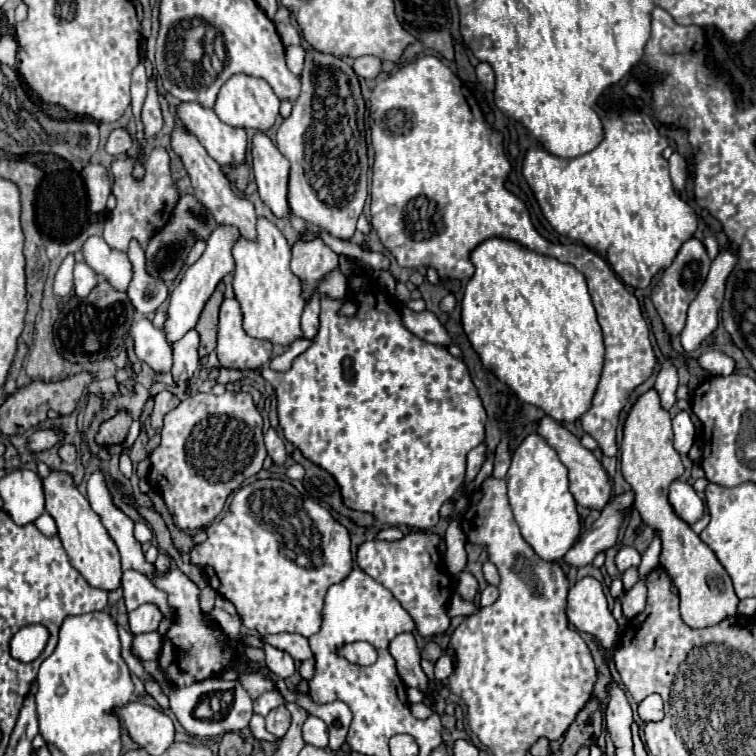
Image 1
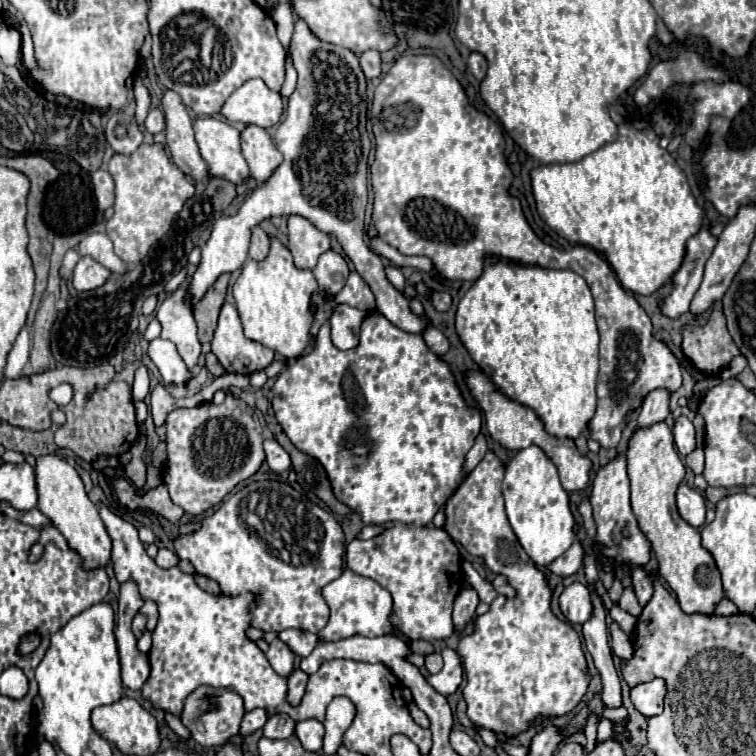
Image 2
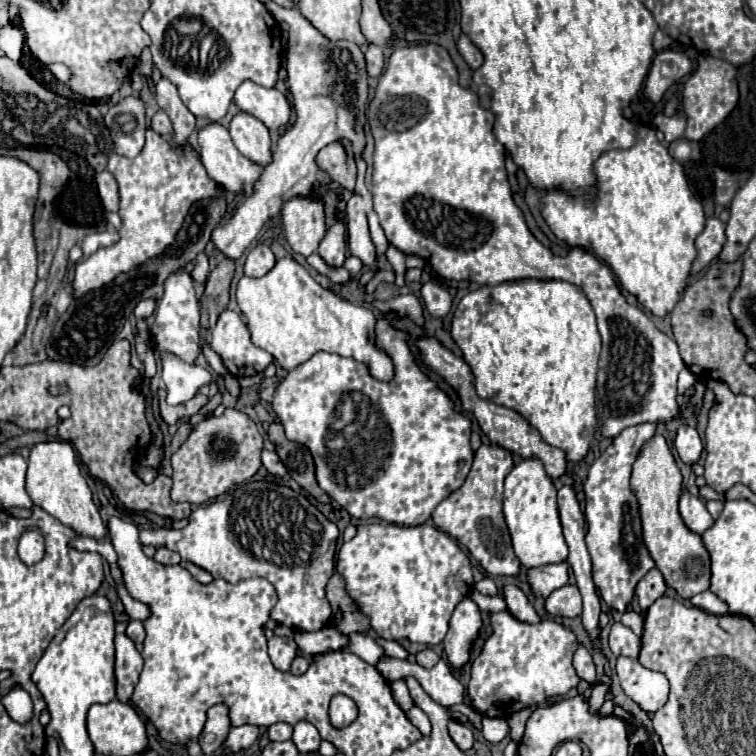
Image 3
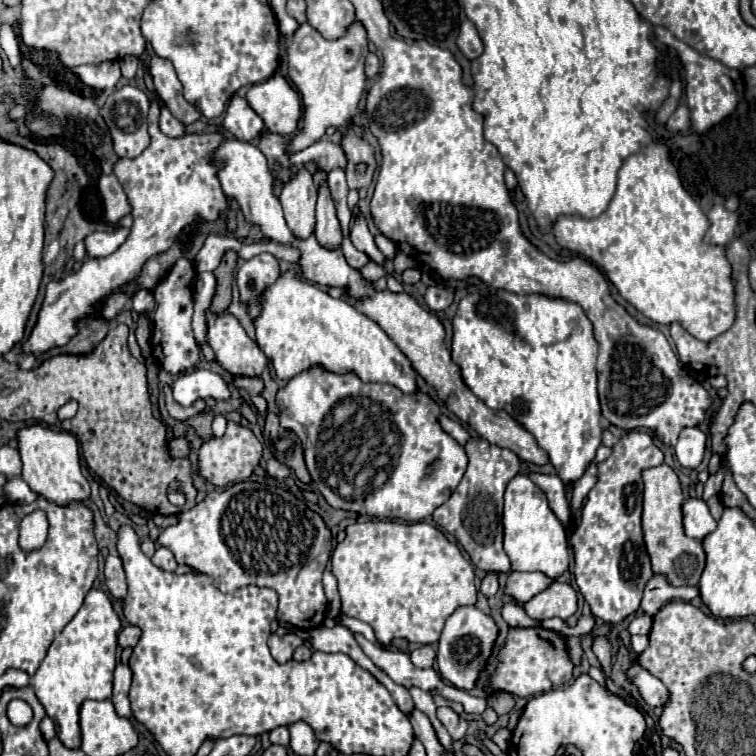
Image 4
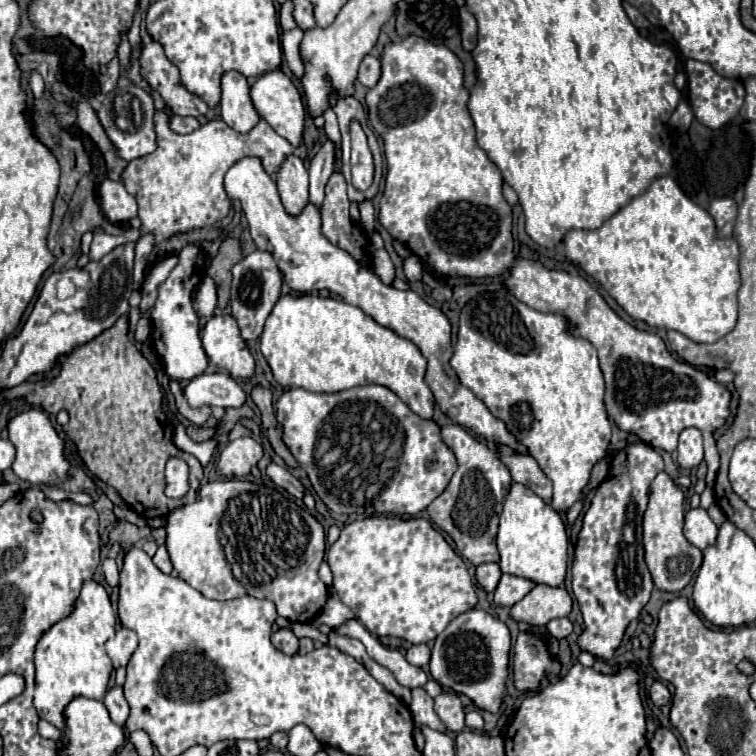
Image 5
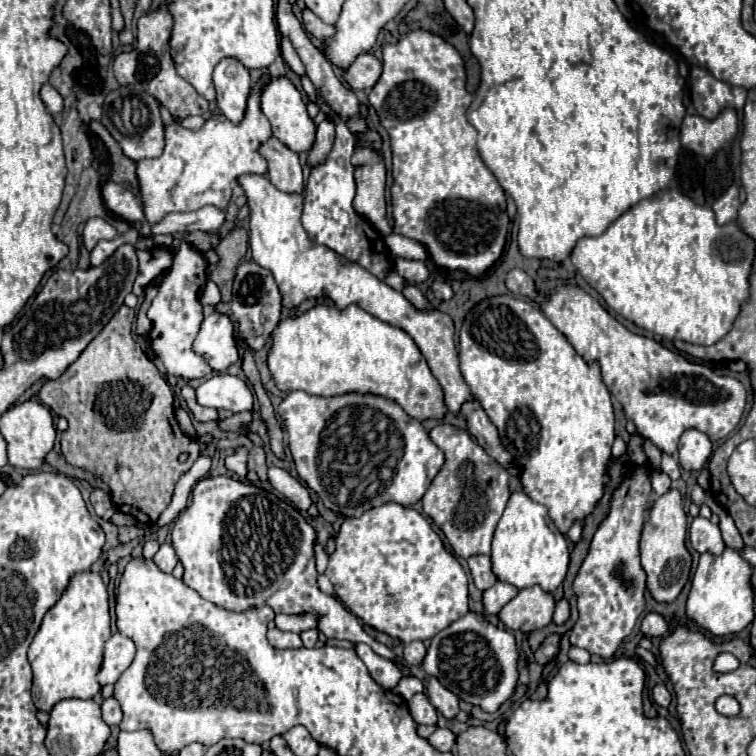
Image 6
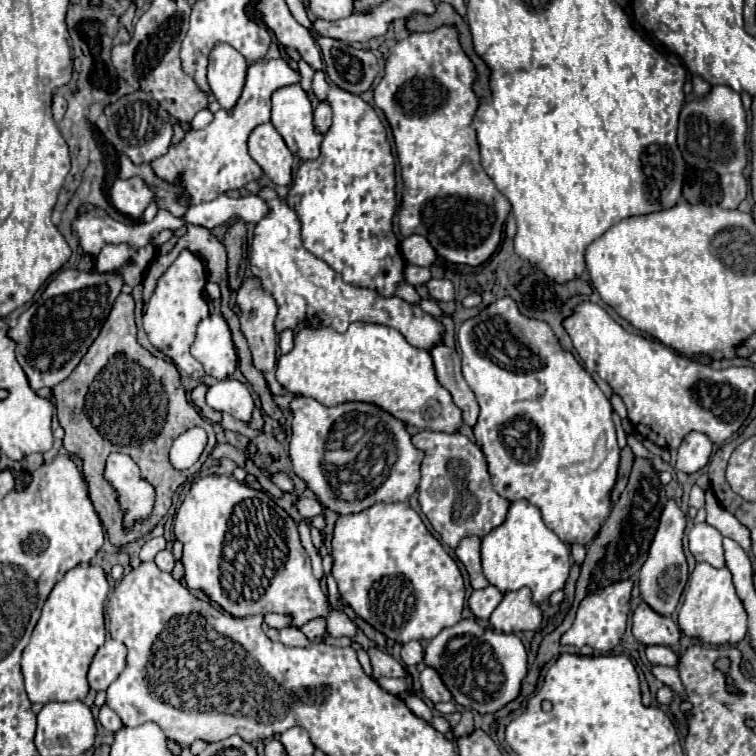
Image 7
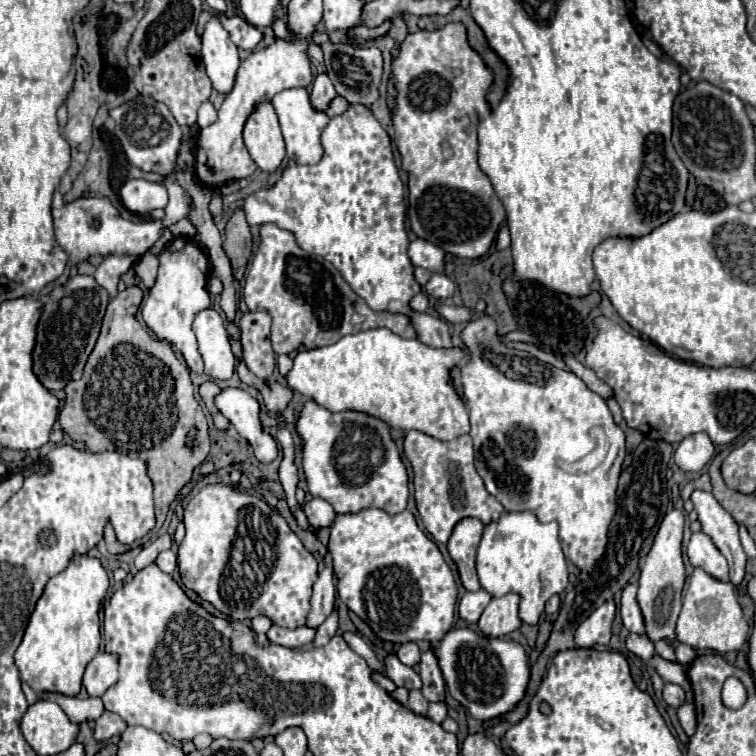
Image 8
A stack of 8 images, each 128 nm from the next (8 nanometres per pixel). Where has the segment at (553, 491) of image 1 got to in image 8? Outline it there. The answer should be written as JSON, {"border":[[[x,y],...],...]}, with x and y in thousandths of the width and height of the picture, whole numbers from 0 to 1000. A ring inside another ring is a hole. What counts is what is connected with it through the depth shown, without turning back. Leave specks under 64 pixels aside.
{"border":[[[667,677],[656,690],[648,690],[640,698],[630,735],[630,754],[635,775],[651,791],[675,783],[685,786],[688,820],[698,828],[709,828],[725,791],[746,783],[751,775],[751,749],[738,717],[738,693],[717,693],[704,677]]]}

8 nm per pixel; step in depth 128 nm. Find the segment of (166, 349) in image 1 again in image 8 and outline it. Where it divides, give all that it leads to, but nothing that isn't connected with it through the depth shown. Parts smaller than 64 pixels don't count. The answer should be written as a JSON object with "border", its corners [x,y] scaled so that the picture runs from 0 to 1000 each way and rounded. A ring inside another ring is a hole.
{"border":[[[296,513],[286,524],[288,542],[304,556],[312,571],[328,582],[344,611],[360,611],[368,603],[368,587],[347,563],[344,534],[317,513]]]}

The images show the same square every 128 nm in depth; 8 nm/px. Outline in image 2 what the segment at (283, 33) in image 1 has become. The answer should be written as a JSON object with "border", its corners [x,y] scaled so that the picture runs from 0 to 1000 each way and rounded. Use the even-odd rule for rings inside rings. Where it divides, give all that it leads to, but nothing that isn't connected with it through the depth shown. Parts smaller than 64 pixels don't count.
{"border":[[[397,24],[389,29],[384,69],[394,95],[394,111],[381,130],[378,159],[368,167],[362,180],[376,214],[323,265],[310,286],[286,291],[278,315],[267,325],[267,344],[254,365],[246,397],[257,405],[291,362],[320,354],[328,344],[328,323],[336,299],[360,286],[397,283],[421,304],[447,315],[458,339],[468,347],[471,360],[497,392],[497,413],[521,431],[553,442],[566,423],[542,413],[540,397],[511,370],[505,341],[484,320],[481,275],[489,183],[484,175],[484,101],[474,74],[455,61],[426,56]]]}

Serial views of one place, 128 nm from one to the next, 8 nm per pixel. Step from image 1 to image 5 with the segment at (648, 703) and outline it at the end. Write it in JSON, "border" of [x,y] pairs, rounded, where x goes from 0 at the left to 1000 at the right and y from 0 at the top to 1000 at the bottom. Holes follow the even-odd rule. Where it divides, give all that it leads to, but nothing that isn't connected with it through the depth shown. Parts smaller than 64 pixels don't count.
{"border":[[[865,902],[860,910],[860,923],[868,934],[878,934],[886,926],[886,913],[876,902]]]}

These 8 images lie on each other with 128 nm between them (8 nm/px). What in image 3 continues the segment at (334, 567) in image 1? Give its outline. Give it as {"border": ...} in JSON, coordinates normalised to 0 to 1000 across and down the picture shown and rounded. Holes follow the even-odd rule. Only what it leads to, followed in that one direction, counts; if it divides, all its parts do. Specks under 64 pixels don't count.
{"border":[[[328,638],[312,646],[312,656],[302,653],[294,661],[262,669],[241,704],[228,698],[188,701],[185,717],[235,730],[239,741],[249,741],[304,772],[333,762],[352,765],[368,783],[362,820],[386,833],[410,836],[431,828],[439,812],[431,772],[442,757],[447,706],[444,693],[386,646],[362,638]]]}

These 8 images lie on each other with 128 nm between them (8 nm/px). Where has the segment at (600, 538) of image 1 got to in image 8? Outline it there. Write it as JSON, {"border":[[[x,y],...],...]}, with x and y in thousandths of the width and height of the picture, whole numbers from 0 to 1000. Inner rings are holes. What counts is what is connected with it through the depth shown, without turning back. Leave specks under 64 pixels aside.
{"border":[[[632,780],[632,783],[616,783],[608,796],[606,796],[606,815],[611,820],[616,820],[619,825],[630,825],[638,807],[646,802],[648,796],[648,786],[643,780]]]}

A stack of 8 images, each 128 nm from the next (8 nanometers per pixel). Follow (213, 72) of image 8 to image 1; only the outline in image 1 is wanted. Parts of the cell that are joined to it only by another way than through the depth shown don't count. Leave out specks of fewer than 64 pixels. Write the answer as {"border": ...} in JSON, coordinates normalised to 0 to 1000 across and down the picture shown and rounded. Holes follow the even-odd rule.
{"border":[[[339,175],[333,183],[333,230],[339,235],[344,262],[368,288],[381,283],[381,225],[384,214],[368,201],[360,185],[349,175]]]}

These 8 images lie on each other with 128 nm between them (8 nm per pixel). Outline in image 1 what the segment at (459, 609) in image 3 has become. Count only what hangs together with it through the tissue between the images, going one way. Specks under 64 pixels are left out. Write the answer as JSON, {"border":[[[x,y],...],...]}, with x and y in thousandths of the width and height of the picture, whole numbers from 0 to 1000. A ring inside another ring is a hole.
{"border":[[[608,757],[606,767],[603,767],[603,783],[619,794],[619,796],[627,796],[630,786],[632,786],[632,770],[630,765],[622,759],[622,757]]]}

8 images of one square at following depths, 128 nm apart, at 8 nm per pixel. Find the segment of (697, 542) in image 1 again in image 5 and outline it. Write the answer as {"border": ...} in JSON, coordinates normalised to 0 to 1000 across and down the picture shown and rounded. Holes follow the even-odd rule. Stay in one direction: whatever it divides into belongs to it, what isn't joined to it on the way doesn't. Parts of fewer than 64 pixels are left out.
{"border":[[[873,624],[862,638],[860,664],[849,687],[849,700],[854,746],[860,751],[865,775],[878,783],[899,783],[929,746],[929,730],[915,722],[902,704],[905,688],[905,652],[881,624]]]}

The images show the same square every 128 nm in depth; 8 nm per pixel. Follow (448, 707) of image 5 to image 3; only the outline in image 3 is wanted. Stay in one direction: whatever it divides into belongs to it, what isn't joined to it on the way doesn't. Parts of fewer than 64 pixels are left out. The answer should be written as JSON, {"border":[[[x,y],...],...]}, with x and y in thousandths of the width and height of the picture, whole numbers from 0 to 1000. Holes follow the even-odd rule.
{"border":[[[595,950],[595,955],[593,955],[593,966],[595,966],[595,974],[598,974],[598,979],[603,981],[603,987],[606,987],[608,992],[619,992],[619,989],[624,989],[627,976],[624,976],[624,968],[622,968],[619,960],[614,960],[614,958],[608,958],[606,952]]]}

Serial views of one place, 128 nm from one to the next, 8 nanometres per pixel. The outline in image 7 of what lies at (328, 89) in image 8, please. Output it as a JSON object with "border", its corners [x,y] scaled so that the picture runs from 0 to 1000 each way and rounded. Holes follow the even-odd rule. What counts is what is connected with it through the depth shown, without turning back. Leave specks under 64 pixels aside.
{"border":[[[423,132],[421,140],[415,143],[415,164],[418,164],[421,175],[426,175],[426,177],[439,164],[439,143],[437,143],[437,138],[431,132]]]}

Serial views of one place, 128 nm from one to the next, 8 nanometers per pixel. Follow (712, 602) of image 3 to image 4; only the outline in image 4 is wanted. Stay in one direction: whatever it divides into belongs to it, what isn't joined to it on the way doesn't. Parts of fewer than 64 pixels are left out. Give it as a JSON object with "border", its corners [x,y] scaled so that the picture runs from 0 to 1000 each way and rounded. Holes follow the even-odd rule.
{"border":[[[868,759],[852,778],[852,791],[849,791],[849,807],[857,815],[865,815],[881,796],[886,794],[915,794],[918,788],[923,788],[923,778],[915,775],[899,775],[892,778],[881,770],[878,762]]]}

